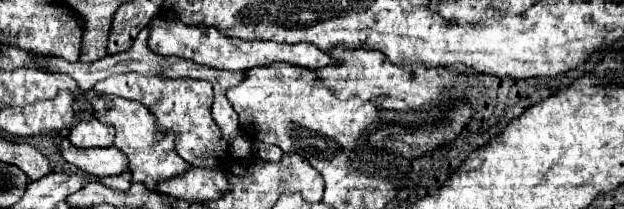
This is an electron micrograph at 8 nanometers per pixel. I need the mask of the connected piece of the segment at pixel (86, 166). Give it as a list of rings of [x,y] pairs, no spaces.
[[[53,135],[55,145],[59,147],[63,159],[77,169],[95,175],[95,177],[107,177],[107,175],[121,175],[129,163],[127,157],[117,147],[107,149],[79,149],[69,143],[67,137]]]

